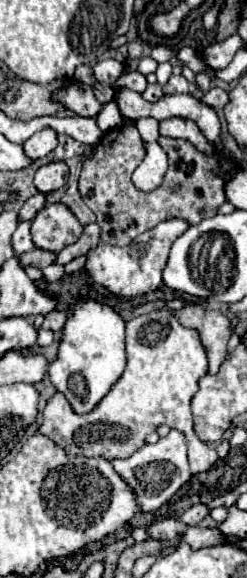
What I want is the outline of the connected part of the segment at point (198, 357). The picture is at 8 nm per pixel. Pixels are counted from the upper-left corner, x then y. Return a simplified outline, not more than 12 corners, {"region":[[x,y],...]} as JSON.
{"region":[[171,311],[127,321],[127,367],[89,411],[55,393],[37,433],[127,459],[167,425],[191,473],[219,457],[189,407],[207,373]]}

